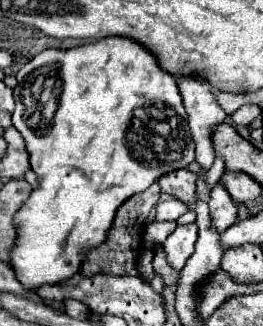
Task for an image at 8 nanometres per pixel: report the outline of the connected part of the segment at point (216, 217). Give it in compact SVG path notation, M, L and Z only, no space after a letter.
M221 183L213 187L209 199L209 213L211 213L213 229L219 233L223 233L223 229L231 227L237 221L237 207L233 205L233 199L229 197L229 193L223 189Z

